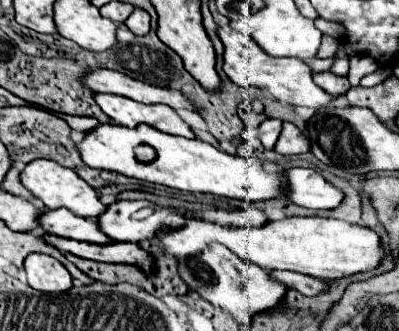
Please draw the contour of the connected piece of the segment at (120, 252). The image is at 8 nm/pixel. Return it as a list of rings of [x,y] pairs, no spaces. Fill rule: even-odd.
[[[42,234],[44,242],[52,244],[54,248],[62,252],[70,252],[74,256],[96,260],[96,262],[114,262],[114,264],[136,264],[144,270],[152,268],[152,258],[146,254],[138,244],[124,244],[124,242],[112,242],[108,246],[90,244],[90,242],[74,242],[68,238],[58,238],[52,234]]]

